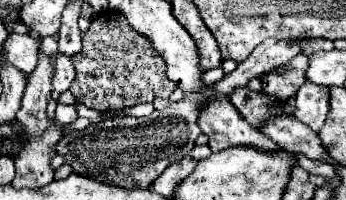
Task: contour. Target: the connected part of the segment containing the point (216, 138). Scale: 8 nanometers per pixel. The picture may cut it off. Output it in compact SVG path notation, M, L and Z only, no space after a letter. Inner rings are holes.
M213 99L203 109L199 119L203 133L209 137L211 151L221 151L237 145L251 145L265 151L279 151L271 139L263 139L263 135L251 127L239 111L231 105L229 99Z

